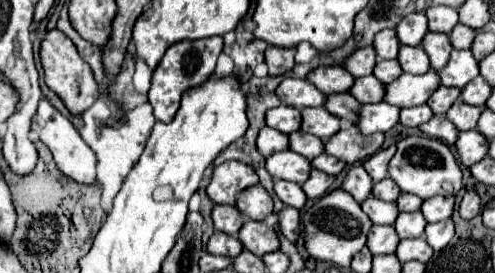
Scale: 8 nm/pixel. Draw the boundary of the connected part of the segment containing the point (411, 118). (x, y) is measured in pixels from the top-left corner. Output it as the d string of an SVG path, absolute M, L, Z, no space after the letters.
M421 104L421 106L415 106L415 108L403 108L399 122L403 126L419 126L419 124L427 122L431 116L433 116L433 112L429 110L429 106Z

